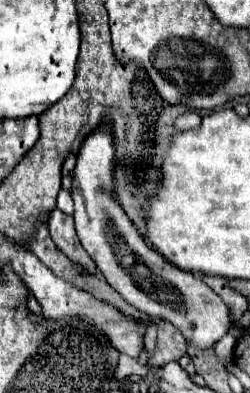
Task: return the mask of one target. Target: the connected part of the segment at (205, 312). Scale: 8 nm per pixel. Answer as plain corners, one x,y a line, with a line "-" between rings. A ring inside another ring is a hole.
104,116
98,130
88,134
76,154
78,162
72,176
74,222
78,238
92,254
96,268
104,274
108,284
140,312
174,324
186,342
200,350
214,348
234,324
234,314
224,300
194,274
188,274
168,264
156,250
152,250
138,234
136,226
114,196
114,122
-
174,294
182,296
182,304
174,304

